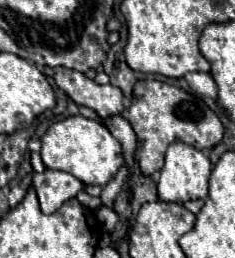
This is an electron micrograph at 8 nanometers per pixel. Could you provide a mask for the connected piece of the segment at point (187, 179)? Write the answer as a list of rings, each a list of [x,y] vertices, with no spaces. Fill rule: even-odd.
[[[171,143],[157,183],[159,199],[167,203],[185,203],[207,197],[211,161],[199,149],[185,143]]]

